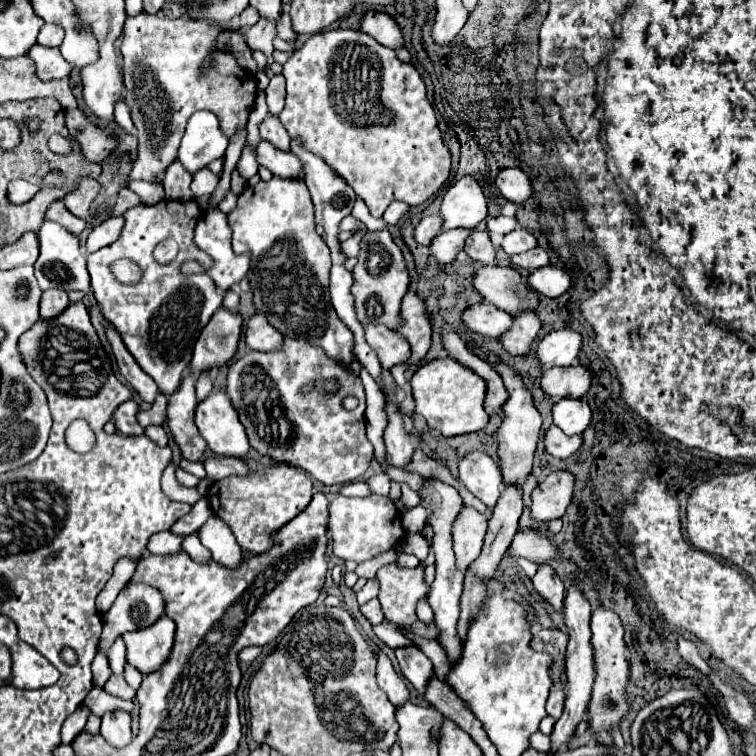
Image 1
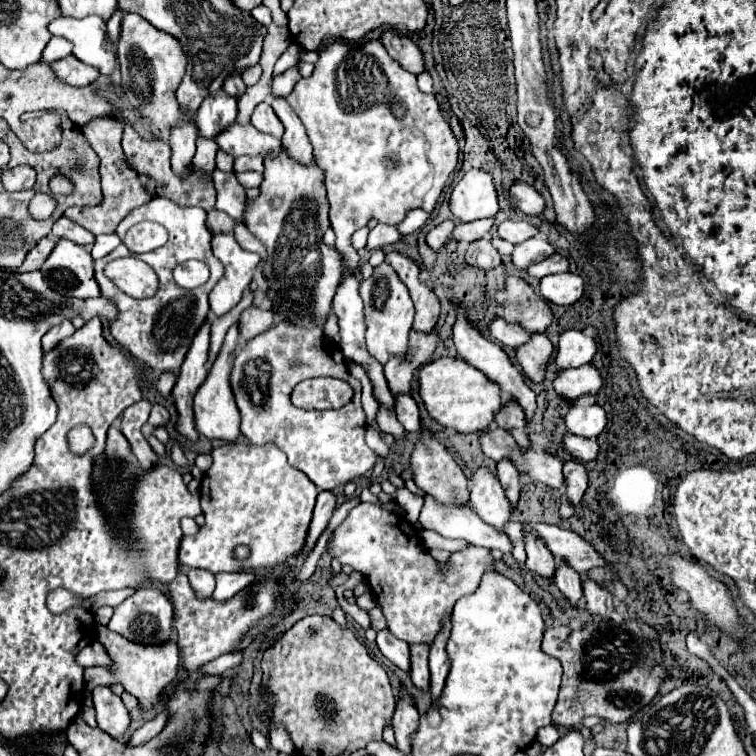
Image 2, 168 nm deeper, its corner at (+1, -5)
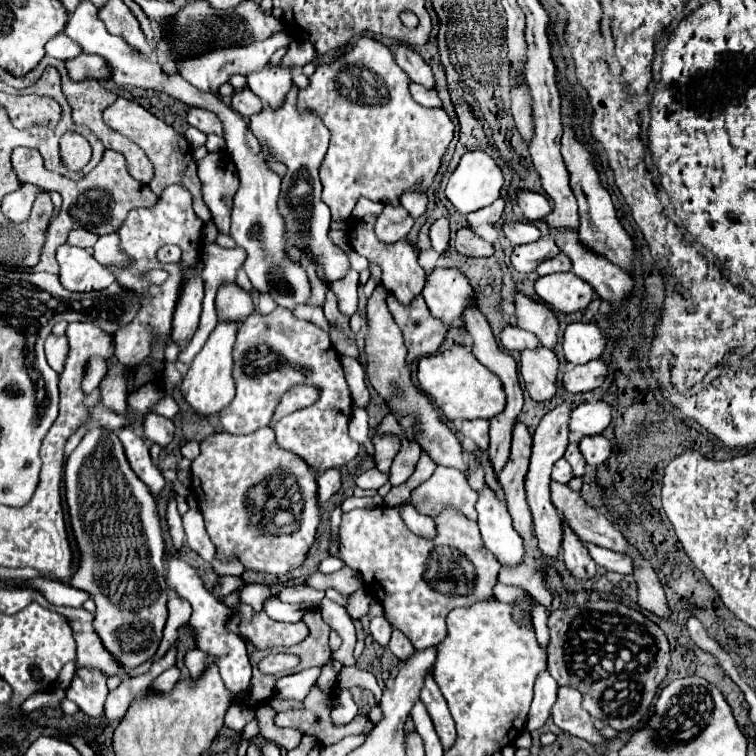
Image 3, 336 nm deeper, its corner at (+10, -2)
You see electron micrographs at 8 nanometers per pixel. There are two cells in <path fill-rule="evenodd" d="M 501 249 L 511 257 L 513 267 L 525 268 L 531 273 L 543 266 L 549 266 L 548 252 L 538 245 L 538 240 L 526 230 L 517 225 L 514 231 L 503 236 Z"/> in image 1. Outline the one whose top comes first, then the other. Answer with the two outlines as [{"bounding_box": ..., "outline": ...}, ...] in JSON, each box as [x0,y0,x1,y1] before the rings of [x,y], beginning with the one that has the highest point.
[{"bounding_box":[501,225,539,257],"outline":[[[517,225],[514,231],[504,235],[503,238],[501,249],[506,252],[509,257],[515,254],[522,254],[522,252],[539,246],[534,234],[531,234],[530,230],[526,230],[520,225]]]},{"bounding_box":[511,246,551,273],"outline":[[[540,246],[522,252],[522,254],[515,254],[511,257],[511,262],[513,267],[525,268],[531,273],[538,268],[551,265],[548,252]]]}]

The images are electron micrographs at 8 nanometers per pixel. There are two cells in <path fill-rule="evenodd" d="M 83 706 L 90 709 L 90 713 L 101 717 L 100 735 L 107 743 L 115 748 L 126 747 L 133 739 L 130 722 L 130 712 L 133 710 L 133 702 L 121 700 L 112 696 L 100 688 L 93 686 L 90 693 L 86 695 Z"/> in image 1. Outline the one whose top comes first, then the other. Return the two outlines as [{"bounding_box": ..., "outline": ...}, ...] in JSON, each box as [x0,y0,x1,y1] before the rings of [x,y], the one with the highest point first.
[{"bounding_box":[83,686,133,717],"outline":[[[93,686],[90,693],[86,695],[83,706],[90,709],[90,713],[95,716],[101,717],[106,711],[123,710],[129,713],[133,710],[133,702],[127,700],[121,700],[117,696],[112,696],[100,688],[100,686]]]},{"bounding_box":[100,711,133,748],"outline":[[[106,711],[101,716],[100,735],[115,748],[126,747],[133,739],[131,715],[128,711]]]}]

